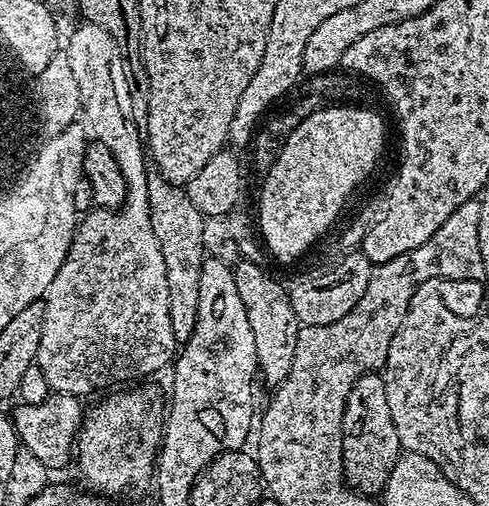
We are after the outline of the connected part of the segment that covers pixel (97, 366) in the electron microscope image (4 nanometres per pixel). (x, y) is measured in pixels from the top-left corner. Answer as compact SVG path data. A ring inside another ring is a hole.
M86 23L80 27L70 34L67 41L71 71L79 86L80 111L91 132L93 127L97 135L94 136L96 143L107 146L107 150L115 154L115 162L119 162L119 170L125 179L125 200L120 207L97 206L80 217L63 266L59 266L43 297L43 334L39 338L35 362L43 370L43 378L47 378L53 392L86 398L100 388L109 388L124 380L137 380L140 376L159 371L165 363L168 365L174 359L179 345L171 330L167 266L163 266L159 238L155 238L155 230L151 230L147 198L147 178L150 173L147 169L147 144L143 139L142 125L137 124L135 114L131 114L131 94L127 91L127 74L123 74L123 58L107 30Z

